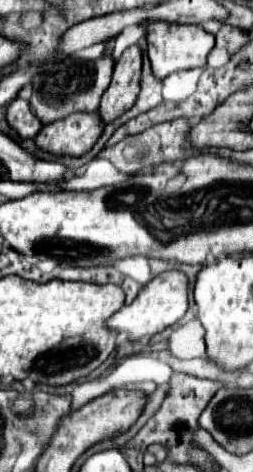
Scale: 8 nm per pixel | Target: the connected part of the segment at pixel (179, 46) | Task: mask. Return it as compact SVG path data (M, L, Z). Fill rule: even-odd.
M162 21L148 23L148 57L156 79L164 79L176 71L204 67L206 57L212 49L214 49L214 35L198 25L178 25L178 23L170 25Z

